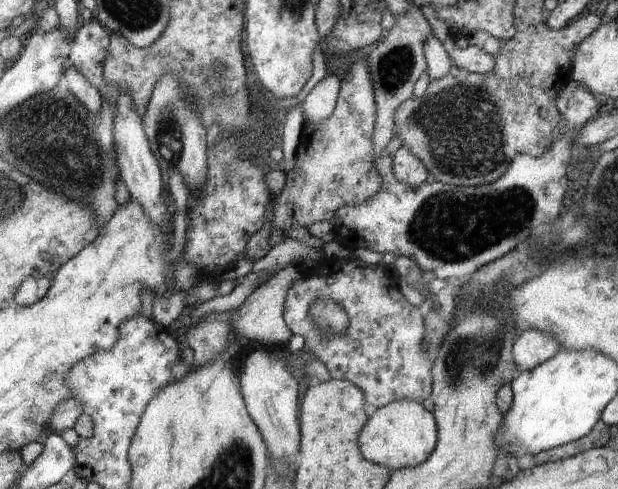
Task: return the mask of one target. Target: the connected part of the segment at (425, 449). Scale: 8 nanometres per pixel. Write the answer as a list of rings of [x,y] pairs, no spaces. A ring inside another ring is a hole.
[[[404,399],[370,411],[364,428],[359,432],[359,447],[370,462],[388,467],[391,472],[413,469],[426,462],[435,449],[437,424],[432,412],[418,401]]]

